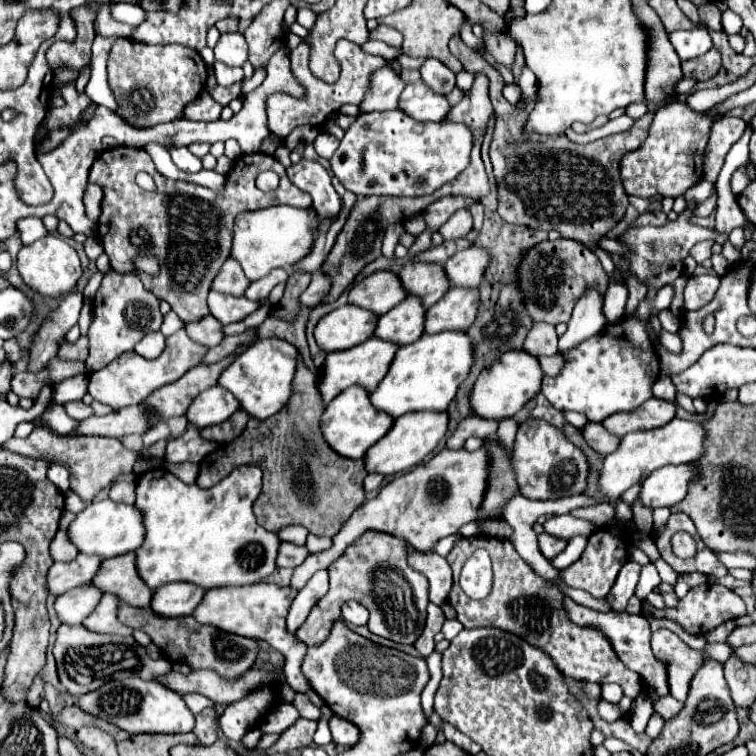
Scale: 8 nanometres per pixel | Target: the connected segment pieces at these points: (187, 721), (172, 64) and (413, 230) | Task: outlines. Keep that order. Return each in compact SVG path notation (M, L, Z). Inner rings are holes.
M138 677L106 683L104 687L82 695L78 703L84 711L96 713L102 719L118 725L130 735L138 733L188 733L194 729L194 713L186 707L180 693L168 691L156 681L144 681Z
M122 39L112 45L108 55L108 83L118 101L118 115L134 127L154 127L182 119L186 105L204 91L206 77L202 57L180 45L144 45Z
M418 214L405 220L403 226L408 233L417 236L424 231L426 223L423 215Z

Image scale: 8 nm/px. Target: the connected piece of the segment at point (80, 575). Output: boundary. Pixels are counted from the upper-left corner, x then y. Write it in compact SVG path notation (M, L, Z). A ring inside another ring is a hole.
M78 553L76 559L68 563L54 563L48 573L48 589L54 595L62 595L74 587L90 583L100 567L102 559L98 555Z

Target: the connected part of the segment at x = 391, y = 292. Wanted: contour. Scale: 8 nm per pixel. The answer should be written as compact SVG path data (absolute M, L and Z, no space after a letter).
M376 271L350 287L348 303L370 309L376 315L384 315L392 307L396 307L406 295L408 293L396 273Z

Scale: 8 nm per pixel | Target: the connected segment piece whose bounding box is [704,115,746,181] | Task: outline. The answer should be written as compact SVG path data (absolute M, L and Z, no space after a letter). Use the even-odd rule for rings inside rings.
M724 115L722 119L718 119L712 125L708 151L706 151L706 159L704 159L704 179L712 181L718 177L718 173L724 165L724 155L742 137L745 129L745 121L738 117L730 117L730 115Z

